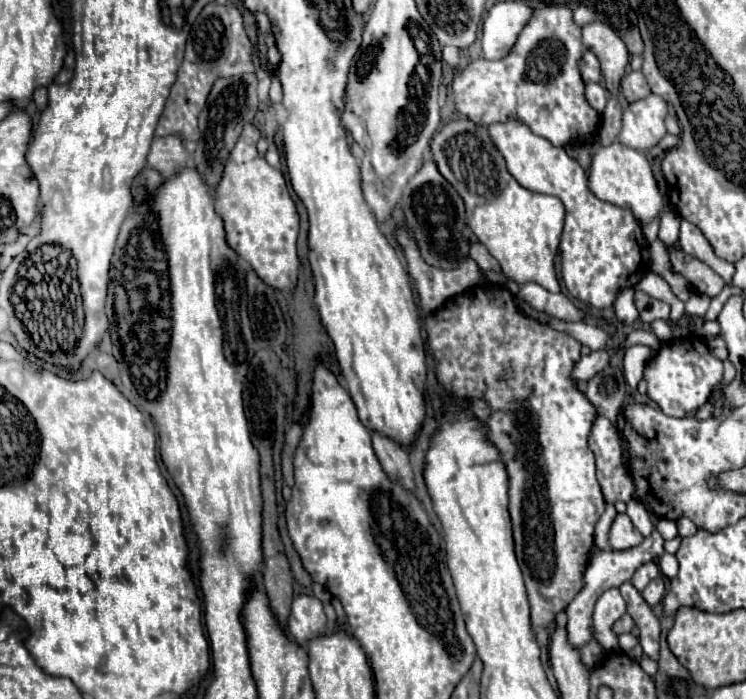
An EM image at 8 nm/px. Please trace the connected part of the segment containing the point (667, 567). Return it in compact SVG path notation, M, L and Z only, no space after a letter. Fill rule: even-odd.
M665 551L665 553L659 557L659 569L665 571L665 577L675 577L675 575L677 575L677 569L679 569L679 563L677 563L675 555L671 555L671 553Z

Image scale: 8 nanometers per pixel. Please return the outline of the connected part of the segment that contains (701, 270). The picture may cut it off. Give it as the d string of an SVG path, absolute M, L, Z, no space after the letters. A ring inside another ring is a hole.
M677 247L671 249L671 265L673 271L681 273L693 285L693 289L697 289L697 293L707 293L709 297L717 297L725 287L723 279L715 275L705 263L689 257Z

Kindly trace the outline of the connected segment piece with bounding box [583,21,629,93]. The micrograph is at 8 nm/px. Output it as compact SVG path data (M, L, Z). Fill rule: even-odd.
M593 21L583 27L583 45L597 55L607 89L617 93L621 77L629 65L629 51L621 37L607 23Z

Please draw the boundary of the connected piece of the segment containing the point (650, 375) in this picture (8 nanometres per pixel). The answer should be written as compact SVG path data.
M687 337L677 343L667 343L645 365L643 377L647 379L647 395L669 417L685 417L695 413L711 397L713 387L721 381L723 363L709 353L709 347L699 337Z

